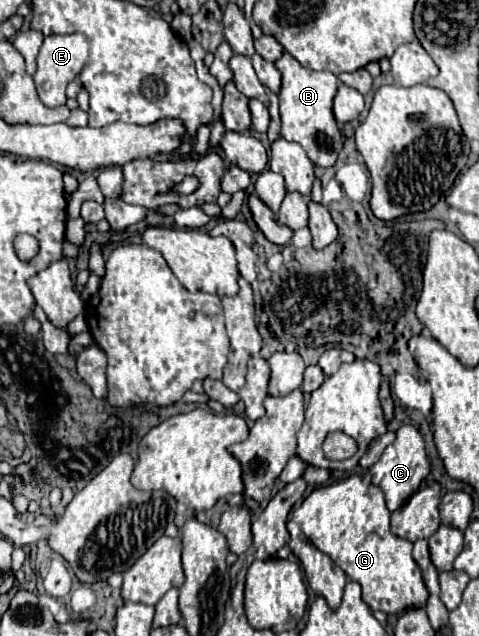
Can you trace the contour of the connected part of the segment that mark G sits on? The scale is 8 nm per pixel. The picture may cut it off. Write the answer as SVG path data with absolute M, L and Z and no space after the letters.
M351 475L339 483L333 483L329 487L315 489L309 497L303 499L299 507L293 509L293 521L301 527L305 537L325 555L329 555L335 565L339 565L351 581L357 581L361 585L363 601L373 611L383 611L387 615L397 615L405 611L407 607L423 607L427 601L427 589L423 585L421 569L411 557L413 543L395 537L389 531L389 509L385 507L383 491L375 485L365 485L363 477Z

